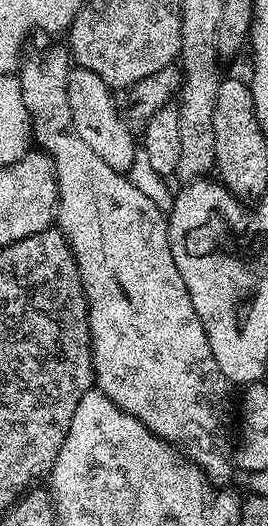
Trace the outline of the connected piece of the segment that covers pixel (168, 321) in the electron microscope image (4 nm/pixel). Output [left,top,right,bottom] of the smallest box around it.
[20,47,236,485]

